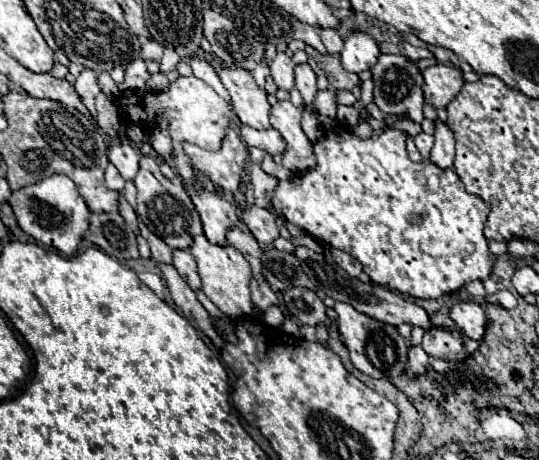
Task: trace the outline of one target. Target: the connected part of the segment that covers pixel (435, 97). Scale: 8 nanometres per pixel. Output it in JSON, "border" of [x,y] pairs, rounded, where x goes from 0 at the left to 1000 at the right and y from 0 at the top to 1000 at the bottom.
{"border":[[[807,141],[785,154],[788,167],[788,185],[785,185],[785,202],[788,202],[788,220],[796,228],[803,228],[807,237],[814,233],[829,233],[829,224],[859,193],[863,172],[859,159],[848,146],[829,146],[829,141]]]}

